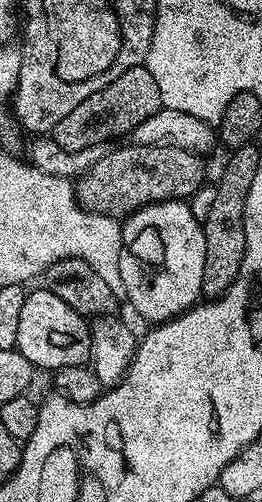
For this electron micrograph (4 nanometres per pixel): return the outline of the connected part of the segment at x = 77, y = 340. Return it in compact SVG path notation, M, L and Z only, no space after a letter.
M45 288L30 290L24 300L24 309L20 311L20 329L16 332L18 345L16 349L22 353L39 371L53 372L69 366L85 366L90 362L90 339L92 326L83 315L76 312L76 308L68 308L60 296Z

